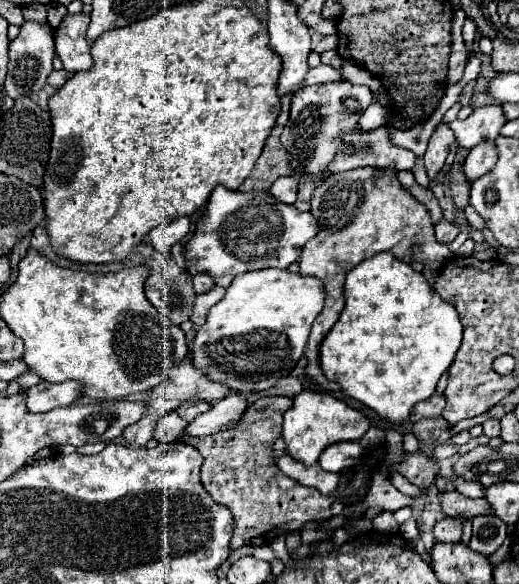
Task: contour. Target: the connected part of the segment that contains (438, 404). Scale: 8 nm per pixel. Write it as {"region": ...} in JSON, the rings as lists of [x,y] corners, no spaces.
{"region":[[[435,392],[431,398],[427,398],[427,402],[419,402],[419,406],[415,406],[411,422],[417,422],[421,418],[435,418],[435,416],[439,416],[443,412],[443,408],[445,408],[445,402],[447,402],[445,394],[437,394]]]}

